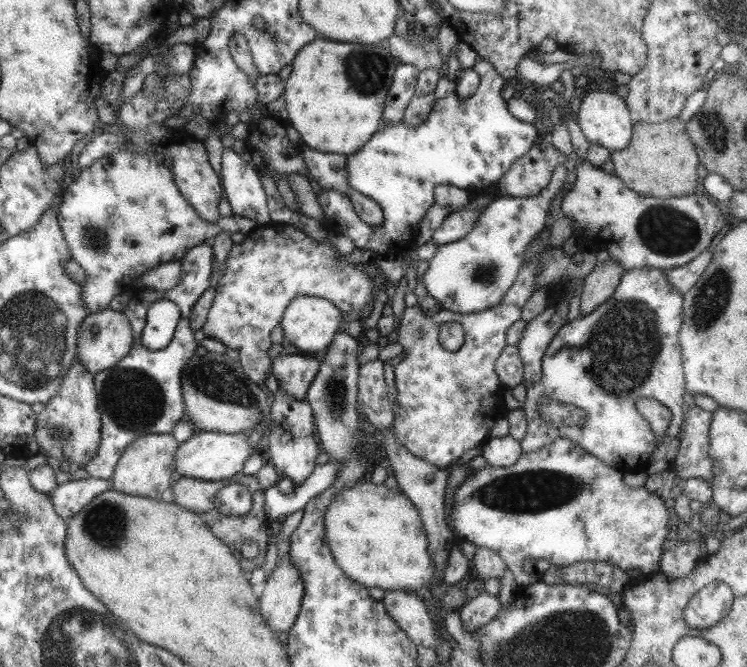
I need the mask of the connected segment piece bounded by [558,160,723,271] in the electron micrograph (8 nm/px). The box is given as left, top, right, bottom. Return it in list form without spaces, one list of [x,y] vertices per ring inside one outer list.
[[[579,160],[573,169],[574,184],[561,196],[558,210],[573,222],[571,237],[585,250],[606,250],[609,257],[617,261],[623,270],[648,267],[667,270],[687,264],[709,247],[719,228],[723,226],[721,212],[709,197],[682,195],[675,198],[653,198],[639,195],[615,177],[605,174],[601,168],[593,167],[586,160]]]

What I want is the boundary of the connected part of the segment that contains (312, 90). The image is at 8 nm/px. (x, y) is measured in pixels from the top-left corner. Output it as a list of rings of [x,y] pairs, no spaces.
[[[316,38],[309,44],[305,44],[301,50],[295,54],[291,62],[291,73],[284,82],[283,100],[285,101],[285,110],[289,116],[289,124],[300,134],[304,146],[322,153],[335,153],[340,155],[349,155],[359,150],[365,144],[371,135],[380,127],[380,120],[383,112],[383,102],[387,95],[387,89],[392,83],[392,77],[397,66],[394,59],[389,55],[384,45],[365,45],[351,42],[333,42],[322,38]]]

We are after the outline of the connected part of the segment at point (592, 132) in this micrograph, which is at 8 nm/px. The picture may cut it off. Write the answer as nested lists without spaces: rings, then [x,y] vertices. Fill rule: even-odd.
[[[603,89],[584,90],[580,100],[579,111],[574,117],[588,142],[602,146],[608,151],[623,150],[629,144],[634,122],[624,98]]]

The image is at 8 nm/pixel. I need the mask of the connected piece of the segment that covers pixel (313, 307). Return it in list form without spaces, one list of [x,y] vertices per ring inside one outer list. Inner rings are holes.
[[[298,296],[286,306],[278,326],[281,327],[285,345],[298,353],[311,355],[330,345],[341,322],[339,310],[328,300],[314,296]]]

